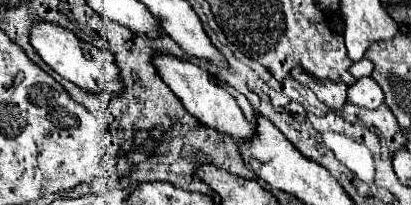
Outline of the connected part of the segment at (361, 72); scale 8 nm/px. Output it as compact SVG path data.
M362 59L360 63L354 63L354 65L350 67L350 73L352 73L356 79L370 77L372 71L374 71L374 65L372 65L372 61L366 61L366 59Z

